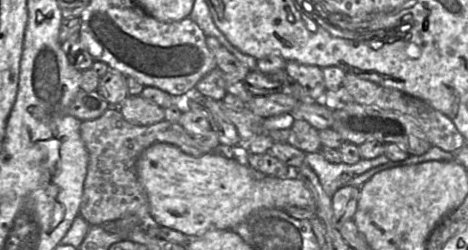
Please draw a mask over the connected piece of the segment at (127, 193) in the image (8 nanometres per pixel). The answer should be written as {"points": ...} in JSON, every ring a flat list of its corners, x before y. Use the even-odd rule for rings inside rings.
{"points":[[109,107,100,117,81,122,80,135,88,152,88,171,84,182,79,215,91,226,102,225,128,215,136,215,142,222,152,222,150,206,136,172,136,163,142,152,154,143,174,145,192,156,201,156,203,151,179,123,165,119,150,126,138,126,129,123,118,107]]}

